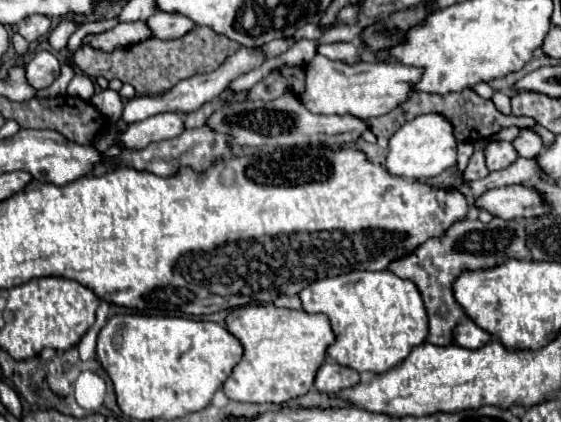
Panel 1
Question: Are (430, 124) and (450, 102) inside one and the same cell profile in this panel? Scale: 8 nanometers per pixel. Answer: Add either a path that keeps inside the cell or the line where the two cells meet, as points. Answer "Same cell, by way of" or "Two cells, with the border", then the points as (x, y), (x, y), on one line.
Two cells, with the border (387, 140), (408, 121), (413, 121), (416, 117), (428, 113), (438, 113), (439, 116), (444, 117), (444, 119), (451, 123), (451, 128), (457, 142)

